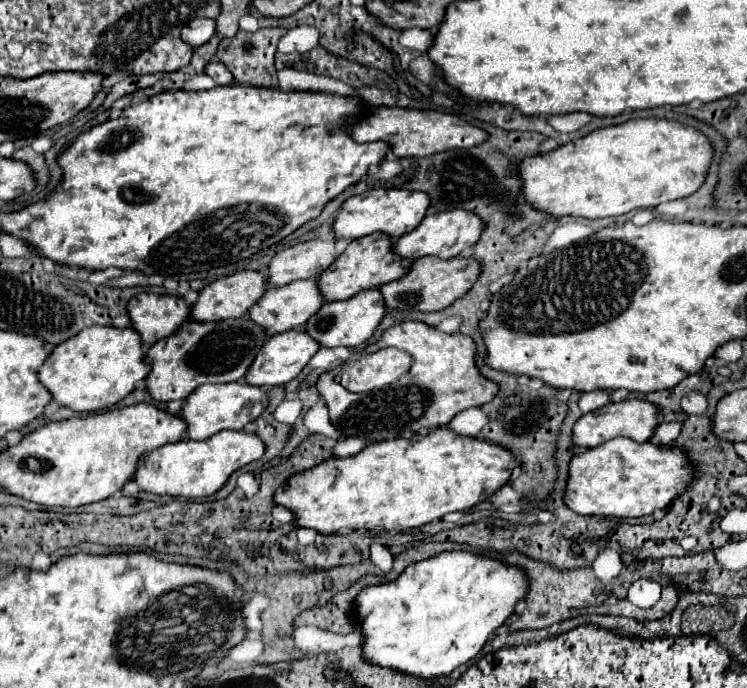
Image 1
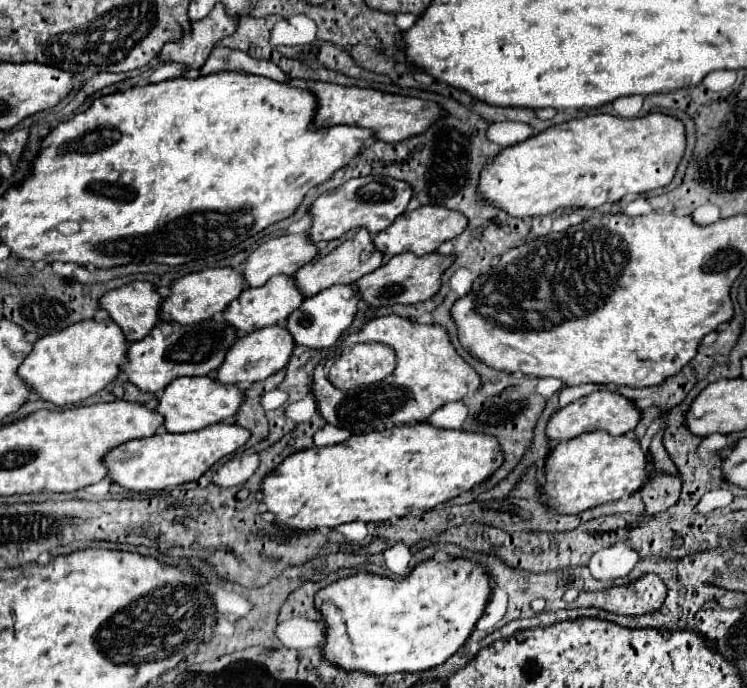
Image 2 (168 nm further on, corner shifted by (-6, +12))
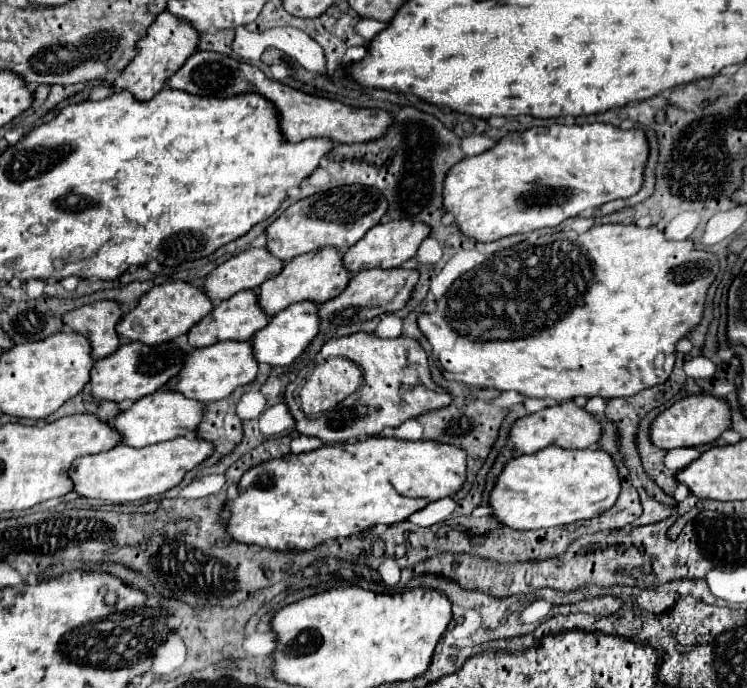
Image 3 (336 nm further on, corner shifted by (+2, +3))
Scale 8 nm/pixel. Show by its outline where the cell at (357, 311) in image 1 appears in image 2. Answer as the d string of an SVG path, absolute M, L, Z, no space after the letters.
M352 284L332 286L332 288L326 288L324 292L320 292L316 296L306 298L302 302L302 306L290 314L286 328L292 332L298 346L330 348L338 342L342 332L352 326L356 312L358 312L358 290L356 290L356 286L352 286Z

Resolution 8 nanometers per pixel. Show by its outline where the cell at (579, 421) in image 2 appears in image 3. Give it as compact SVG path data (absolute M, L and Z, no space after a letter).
M562 401L560 405L546 407L542 411L530 413L514 421L508 433L508 441L520 453L534 453L548 445L558 445L562 449L590 449L598 443L600 433L602 427L590 413L586 413L582 407L574 405L572 401Z

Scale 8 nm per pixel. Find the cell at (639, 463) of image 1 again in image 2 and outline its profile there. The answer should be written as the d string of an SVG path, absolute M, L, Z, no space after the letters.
M586 432L578 438L558 442L558 446L552 448L544 464L544 474L546 474L544 496L548 498L548 506L562 514L568 514L568 512L578 514L582 510L620 500L624 496L640 492L652 480L650 456L648 452L642 450L640 442L634 436L610 436L608 432Z

